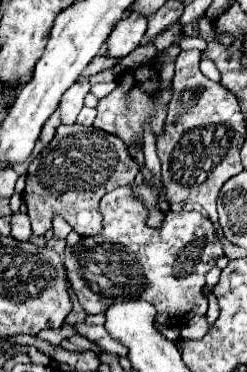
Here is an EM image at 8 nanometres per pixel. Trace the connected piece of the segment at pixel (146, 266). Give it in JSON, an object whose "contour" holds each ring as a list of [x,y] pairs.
{"contour":[[[129,186],[111,190],[101,198],[103,212],[103,232],[99,236],[83,238],[77,246],[65,250],[65,270],[73,292],[77,294],[81,306],[87,314],[105,312],[111,304],[127,300],[147,300],[157,308],[157,322],[165,326],[183,326],[193,316],[205,316],[207,298],[203,294],[205,274],[223,256],[223,244],[219,242],[215,228],[209,218],[195,210],[167,212],[159,228],[149,228],[145,224],[147,210],[141,200],[137,200]]]}

